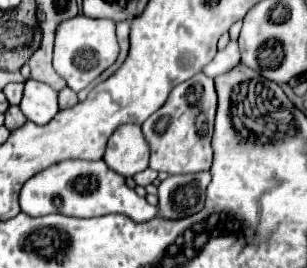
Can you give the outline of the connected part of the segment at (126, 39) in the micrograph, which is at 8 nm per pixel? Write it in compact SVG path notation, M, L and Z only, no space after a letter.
M128 21L118 23L118 25L116 25L116 35L118 35L118 43L120 43L120 57L118 57L118 61L116 61L108 71L102 73L102 77L98 77L98 83L104 81L104 79L108 79L108 77L124 63L124 59L126 59L126 55L128 55L128 49L130 49L130 23L128 23Z

